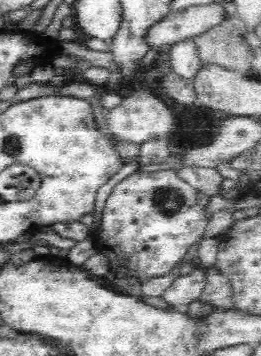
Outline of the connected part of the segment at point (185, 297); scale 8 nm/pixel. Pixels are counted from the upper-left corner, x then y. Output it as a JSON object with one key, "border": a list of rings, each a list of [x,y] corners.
{"border":[[[204,267],[195,268],[184,276],[176,278],[163,293],[165,301],[184,309],[197,302],[207,286],[207,269]]]}

